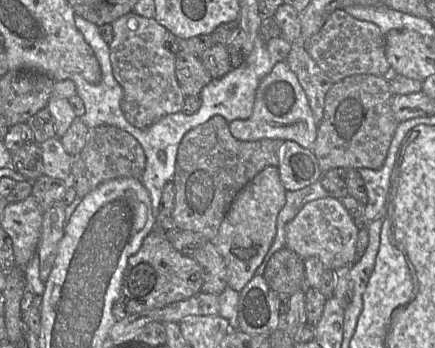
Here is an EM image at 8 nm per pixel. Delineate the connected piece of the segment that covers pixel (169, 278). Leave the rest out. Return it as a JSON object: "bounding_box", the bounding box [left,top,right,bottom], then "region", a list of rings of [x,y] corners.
{"bounding_box":[112,231,203,320],"region":[[[152,231],[145,237],[137,253],[128,258],[123,275],[120,297],[112,307],[116,320],[146,310],[163,308],[201,292],[203,267],[191,256],[177,251],[171,242]]]}

